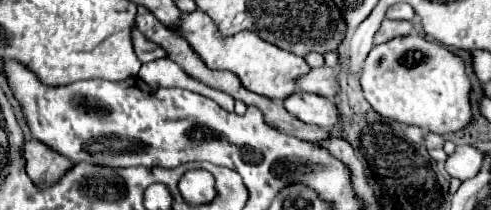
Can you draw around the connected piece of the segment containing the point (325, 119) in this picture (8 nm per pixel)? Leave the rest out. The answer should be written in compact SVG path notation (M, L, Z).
M295 92L295 94L291 94L291 98L283 100L283 106L295 118L299 118L307 124L327 128L327 130L331 130L339 120L335 106L317 94Z

